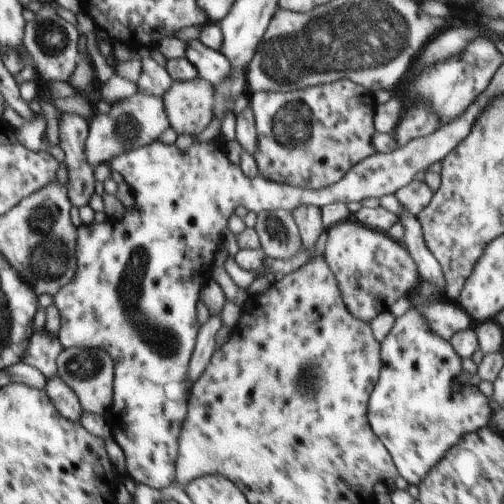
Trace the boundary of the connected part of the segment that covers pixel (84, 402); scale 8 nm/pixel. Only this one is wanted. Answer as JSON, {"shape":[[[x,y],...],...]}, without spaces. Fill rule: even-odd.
{"shape":[[[68,347],[57,358],[57,375],[77,394],[84,411],[105,416],[113,404],[115,360],[101,348]]]}

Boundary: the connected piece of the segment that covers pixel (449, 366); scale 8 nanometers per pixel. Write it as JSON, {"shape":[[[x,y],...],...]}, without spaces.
{"shape":[[[425,281],[420,282],[420,284],[415,288],[415,290],[408,295],[413,306],[411,309],[404,314],[404,316],[399,316],[396,318],[395,324],[387,336],[387,338],[381,342],[381,359],[382,368],[380,371],[379,381],[376,383],[374,390],[371,392],[369,403],[368,403],[368,420],[374,434],[385,444],[388,449],[396,468],[398,469],[399,476],[402,477],[408,484],[415,484],[418,486],[421,479],[426,476],[426,473],[435,465],[438,464],[439,460],[446,454],[449,448],[452,448],[461,436],[466,433],[476,432],[480,428],[485,427],[489,424],[490,419],[493,415],[493,410],[490,407],[490,398],[486,397],[476,385],[468,385],[464,387],[460,392],[454,392],[452,390],[453,380],[463,371],[462,369],[462,359],[461,356],[454,350],[454,347],[450,344],[450,341],[441,339],[440,336],[434,334],[426,324],[423,319],[421,312],[419,311],[428,301],[435,301],[440,299],[442,293],[440,293],[433,285],[426,283]]]}

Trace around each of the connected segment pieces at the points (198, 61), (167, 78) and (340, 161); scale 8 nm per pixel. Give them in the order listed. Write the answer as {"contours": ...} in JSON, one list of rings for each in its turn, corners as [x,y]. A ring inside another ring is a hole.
{"contours":[[[[193,39],[186,44],[185,57],[196,67],[202,79],[210,81],[210,84],[216,87],[230,74],[231,62],[222,52],[212,50],[202,44],[200,39]]],[[[140,48],[136,52],[138,52],[143,66],[141,75],[135,82],[138,92],[161,98],[173,83],[167,67],[163,67],[154,60],[154,57],[151,55],[151,48]]],[[[340,79],[331,83],[291,90],[290,92],[255,92],[249,95],[249,103],[255,116],[255,125],[257,128],[257,147],[253,155],[258,170],[261,172],[260,175],[268,180],[293,187],[302,187],[317,191],[318,189],[323,189],[327,186],[336,184],[355,164],[358,164],[366,157],[372,156],[374,153],[378,153],[371,141],[375,133],[374,113],[377,105],[374,93],[351,80]]]]}

